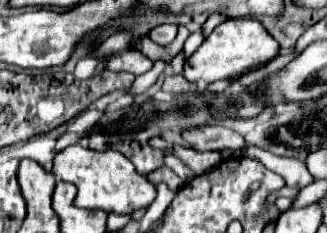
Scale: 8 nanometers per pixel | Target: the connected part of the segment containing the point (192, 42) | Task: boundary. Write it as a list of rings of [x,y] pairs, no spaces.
[[[195,30],[187,40],[185,40],[185,46],[183,46],[183,56],[185,56],[185,60],[201,46],[201,42],[203,42],[203,36],[201,36],[201,30]]]

